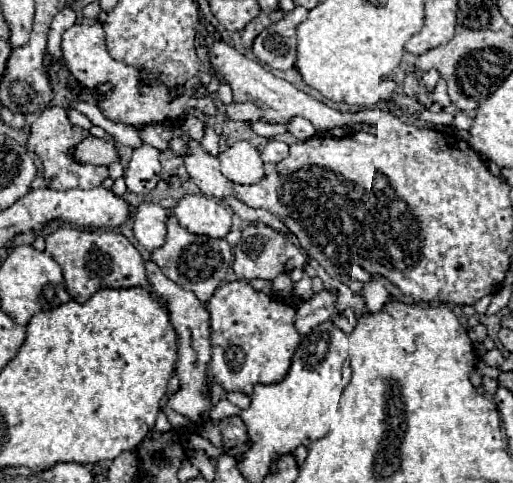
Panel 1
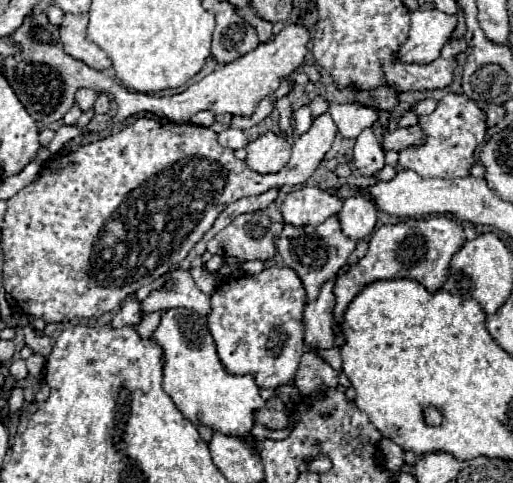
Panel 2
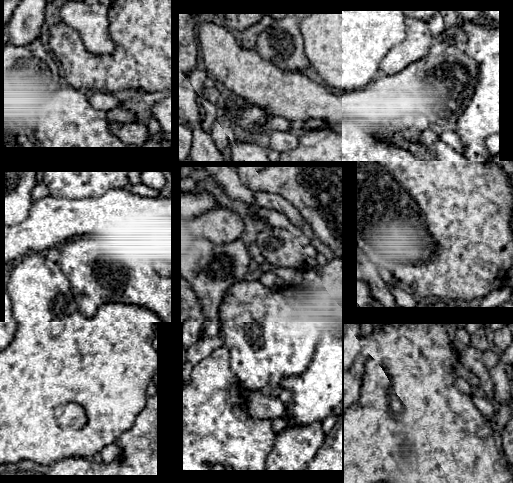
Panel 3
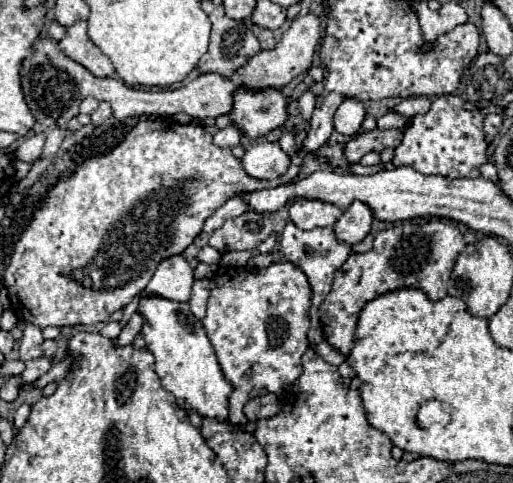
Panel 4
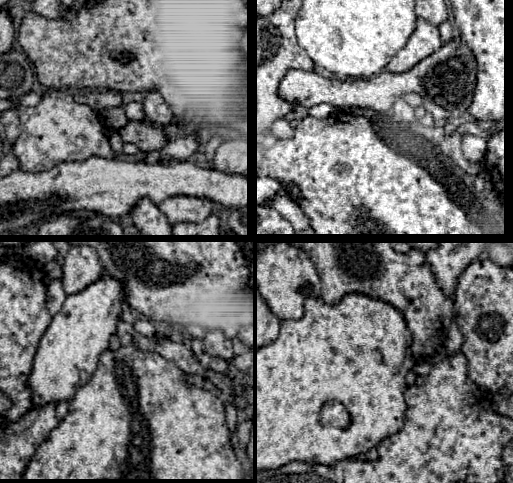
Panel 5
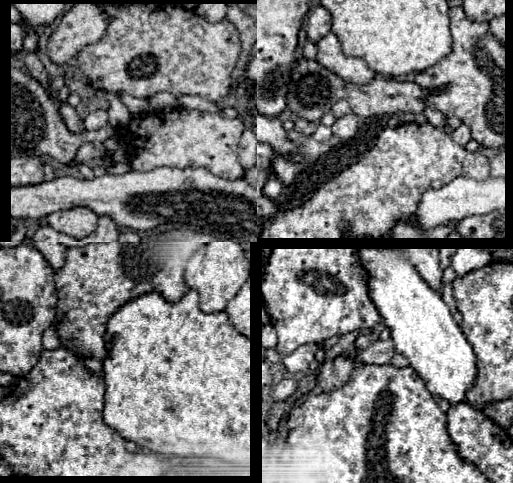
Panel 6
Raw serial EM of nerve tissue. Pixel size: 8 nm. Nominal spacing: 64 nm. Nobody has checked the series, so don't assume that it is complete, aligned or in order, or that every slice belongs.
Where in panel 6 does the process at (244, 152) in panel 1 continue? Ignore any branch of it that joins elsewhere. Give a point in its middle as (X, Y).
(27, 170)

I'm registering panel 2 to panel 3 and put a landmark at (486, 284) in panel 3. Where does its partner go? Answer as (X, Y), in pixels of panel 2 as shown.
(34, 309)

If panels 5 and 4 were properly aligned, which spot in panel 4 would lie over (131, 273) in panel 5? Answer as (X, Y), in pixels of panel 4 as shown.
(121, 277)

